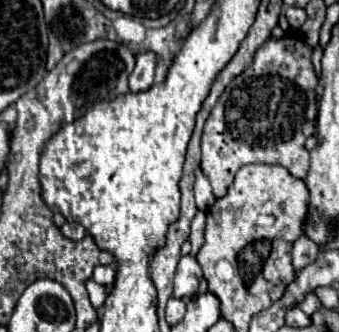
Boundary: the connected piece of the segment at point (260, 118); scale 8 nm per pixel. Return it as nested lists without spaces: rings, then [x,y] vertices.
[[[286,32],[284,38],[270,36],[256,50],[252,64],[224,88],[202,134],[200,168],[210,180],[216,198],[226,196],[228,186],[244,164],[280,164],[292,176],[306,178],[310,162],[304,142],[314,134],[318,112],[318,78],[310,58],[312,48],[300,32]]]

